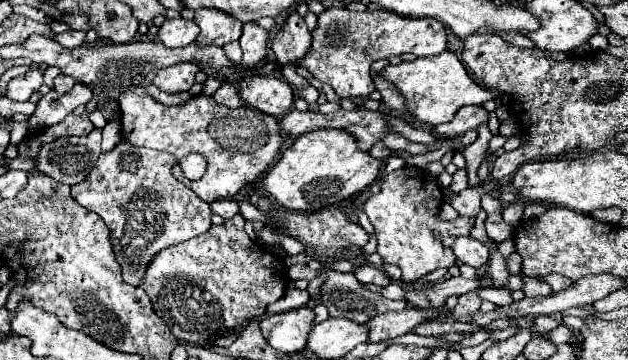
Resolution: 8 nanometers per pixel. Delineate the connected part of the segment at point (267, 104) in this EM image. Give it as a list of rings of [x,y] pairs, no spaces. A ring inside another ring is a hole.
[[[247,75],[239,81],[239,93],[245,103],[273,117],[283,117],[293,105],[293,89],[277,77]]]

